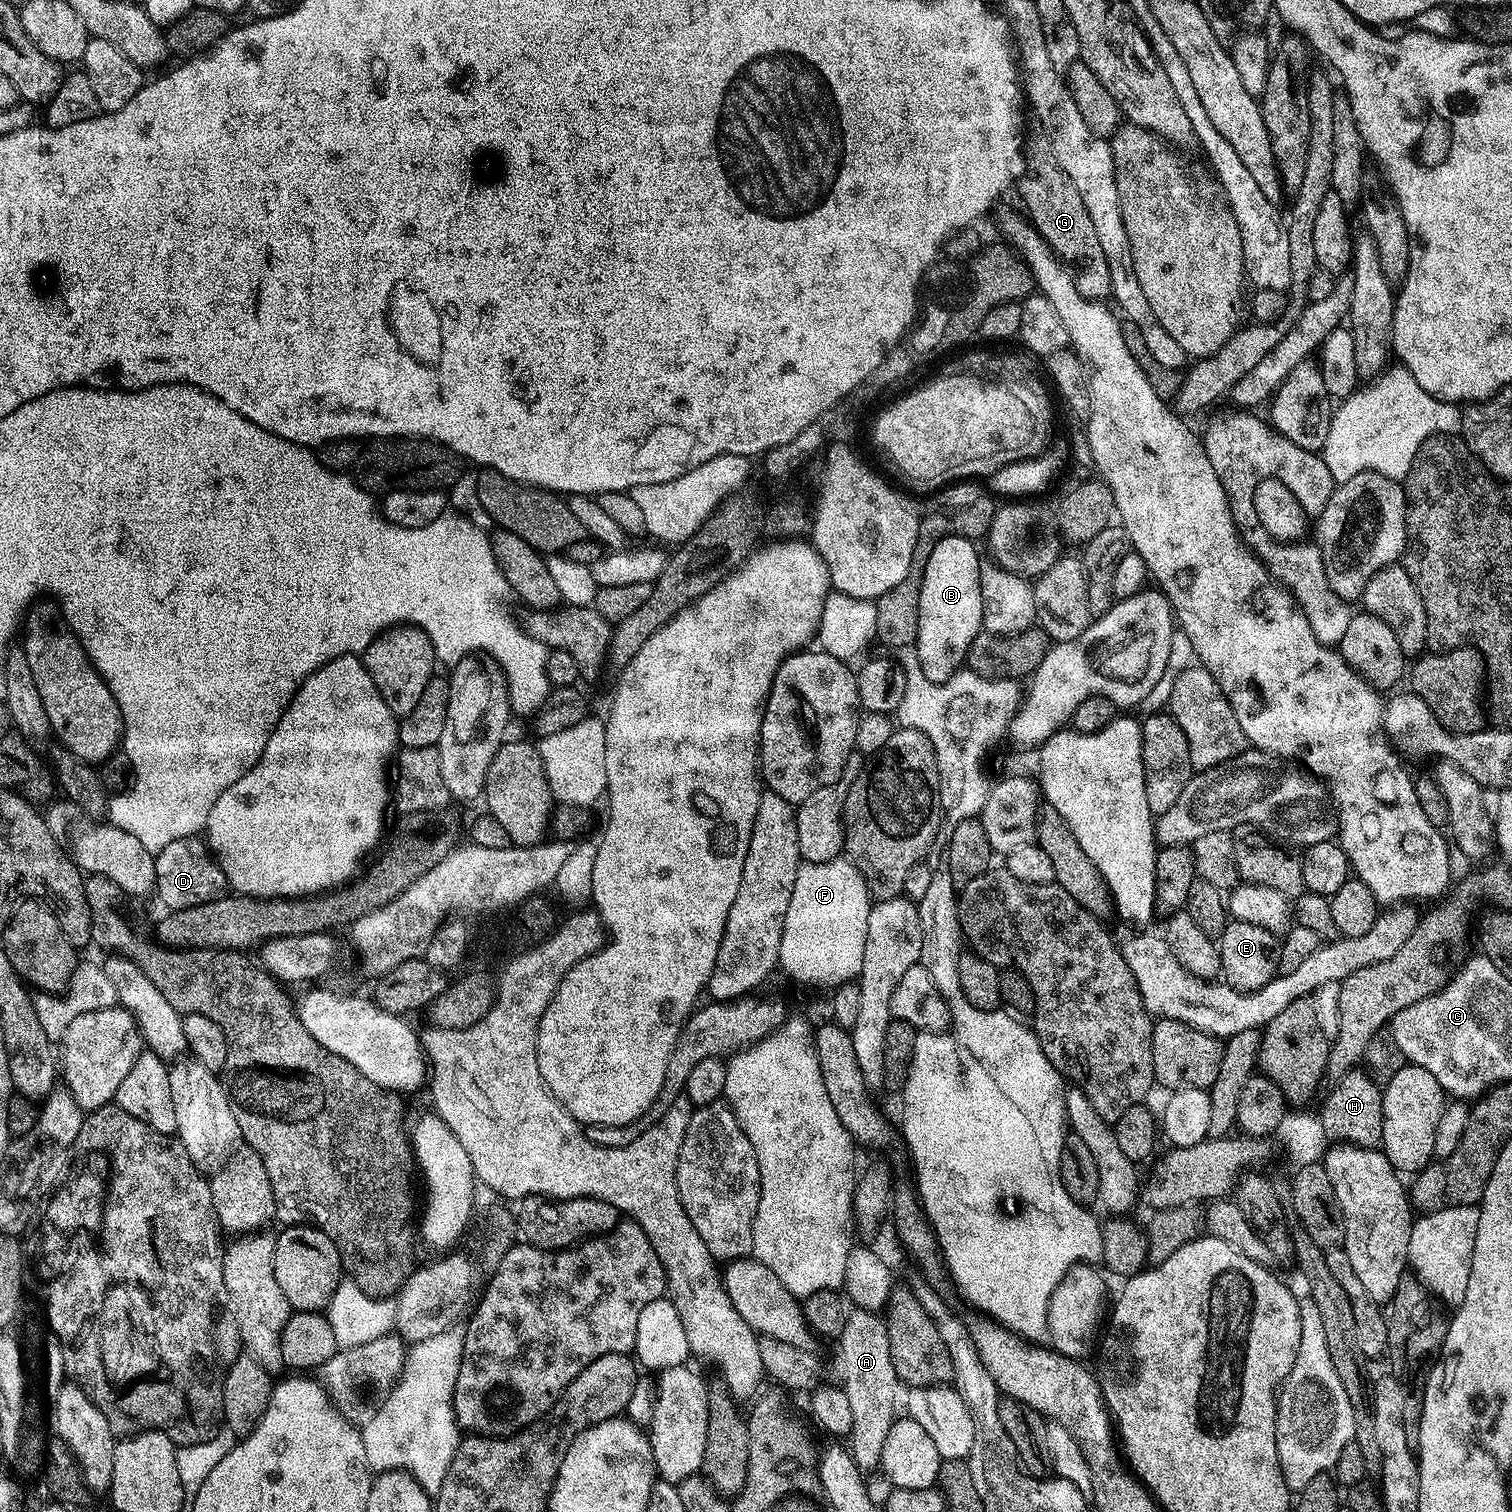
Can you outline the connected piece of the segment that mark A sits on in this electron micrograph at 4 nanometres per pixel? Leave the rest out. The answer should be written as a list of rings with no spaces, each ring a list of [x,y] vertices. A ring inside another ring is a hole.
[[[853,1307],[847,1313],[838,1343],[840,1343],[840,1376],[844,1379],[842,1390],[846,1398],[850,1398],[850,1414],[854,1414],[852,1430],[846,1440],[856,1465],[861,1470],[875,1469],[880,1463],[886,1434],[890,1431],[892,1421],[898,1416],[896,1412],[898,1381],[894,1362],[890,1358],[887,1319],[879,1311]]]

